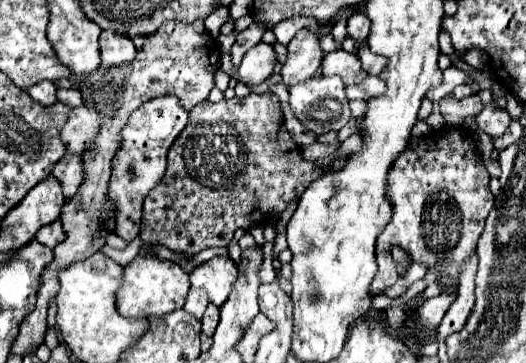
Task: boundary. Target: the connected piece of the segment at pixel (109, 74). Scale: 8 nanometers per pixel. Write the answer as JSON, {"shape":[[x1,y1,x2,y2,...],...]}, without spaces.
{"shape":[[196,20,192,24,182,22,164,22,154,34,144,38,142,50,138,50,136,58,126,66,114,68,98,68,80,80,80,92,84,98,84,106,96,110,102,116,100,132,96,140,82,152,84,164,84,180,78,188,78,194,64,204,60,222,66,230,66,240,54,248,54,262,42,272,42,282,38,288,36,308,22,320,20,324,20,342,42,342,46,334,46,314,50,302,58,294,58,270,68,268,74,262,86,260,94,252,104,246,106,236,114,232,116,226,116,206,108,198,108,182,112,176,112,160,122,146,122,128,128,122,130,114,142,106,144,102,174,94,180,100,184,110,192,110,196,104,204,102,214,88,214,72,220,64,220,46,206,32,204,22]]}

